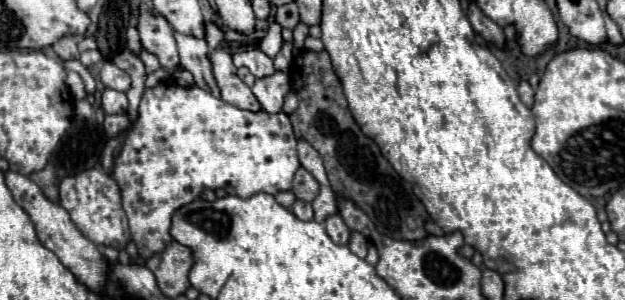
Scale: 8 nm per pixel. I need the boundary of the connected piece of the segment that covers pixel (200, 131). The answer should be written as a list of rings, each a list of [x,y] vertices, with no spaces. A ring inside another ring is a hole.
[[[160,82],[154,88],[146,88],[138,120],[128,134],[112,172],[112,178],[122,190],[122,206],[140,256],[146,260],[148,256],[162,252],[172,242],[168,232],[172,212],[196,200],[204,188],[224,188],[228,194],[240,198],[250,198],[256,192],[278,194],[292,190],[292,180],[300,168],[296,144],[298,140],[294,138],[290,118],[284,112],[270,114],[266,110],[240,110],[220,98],[214,98],[210,92],[196,88],[196,85],[178,86],[174,82]]]

